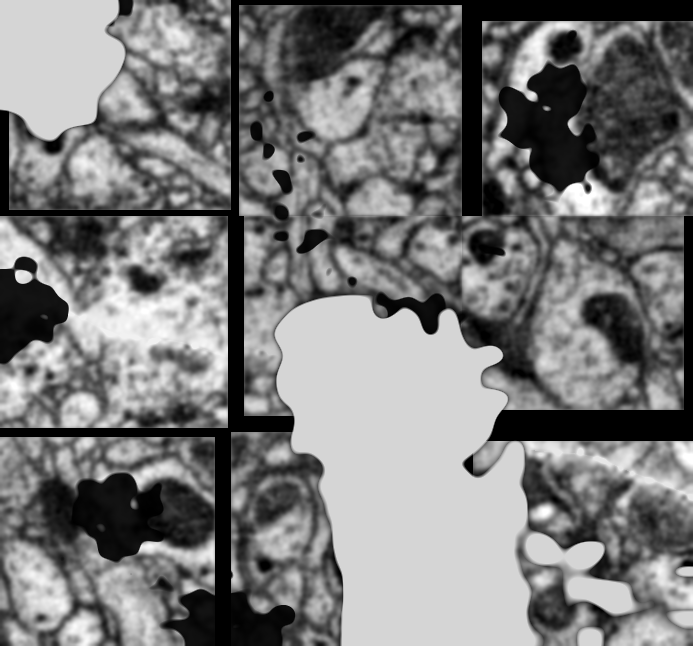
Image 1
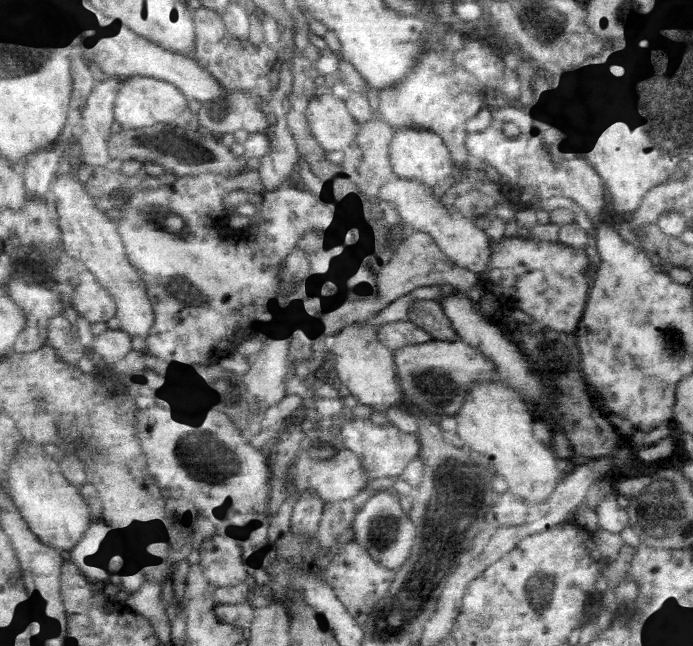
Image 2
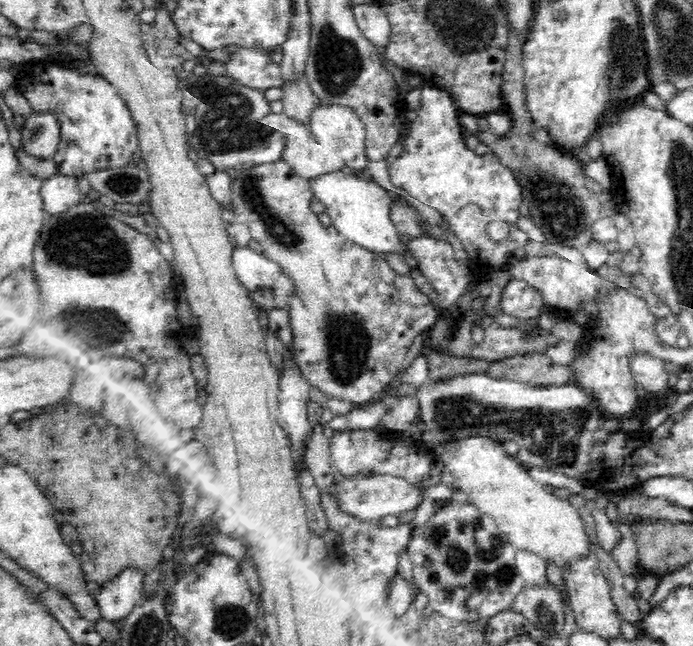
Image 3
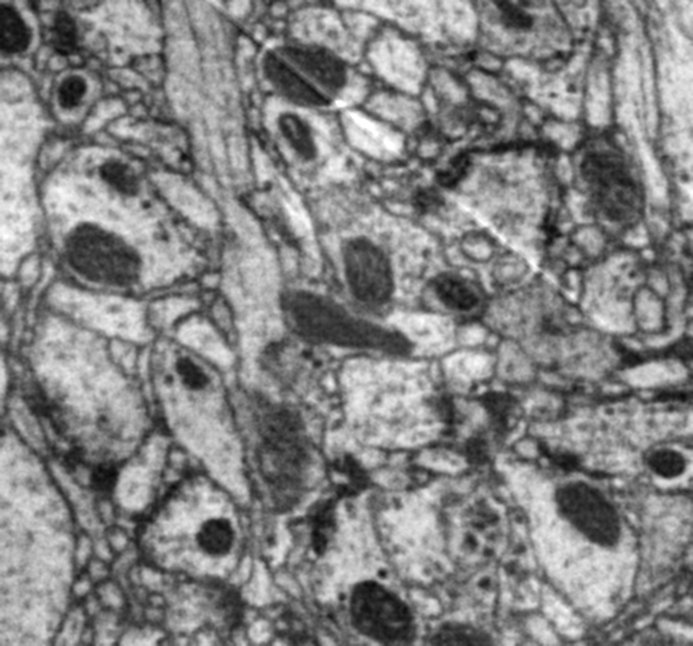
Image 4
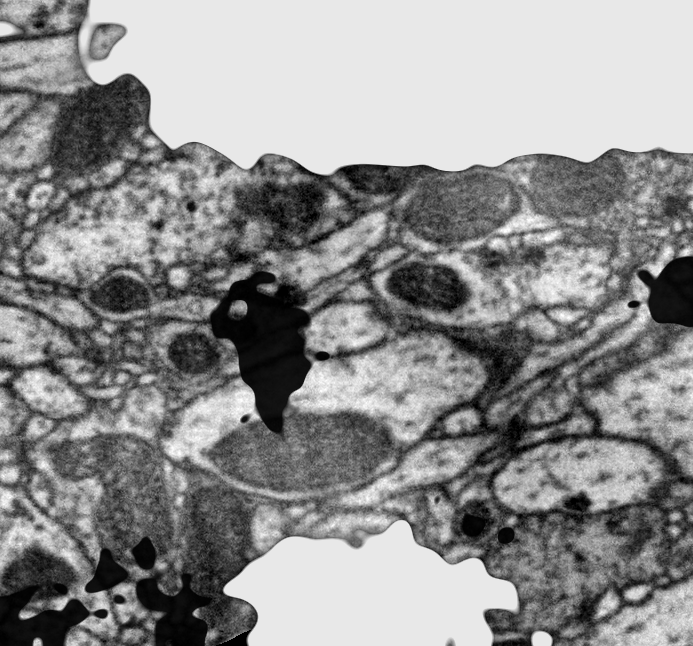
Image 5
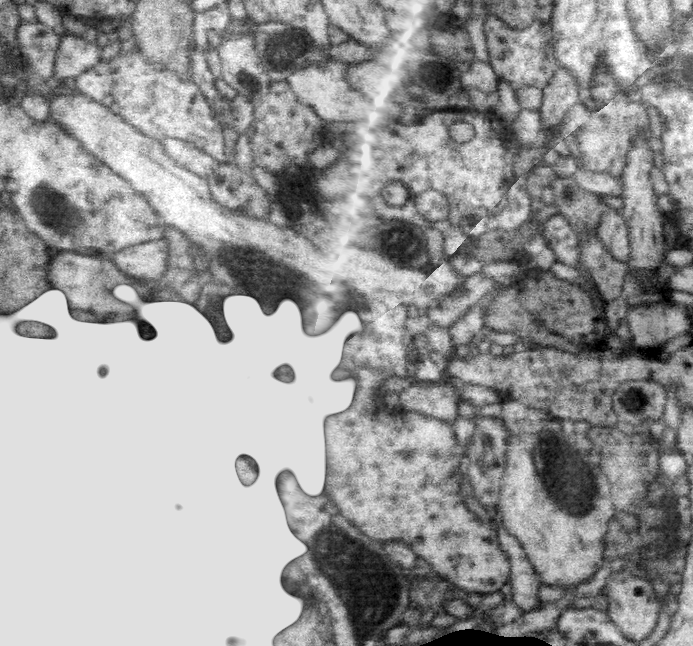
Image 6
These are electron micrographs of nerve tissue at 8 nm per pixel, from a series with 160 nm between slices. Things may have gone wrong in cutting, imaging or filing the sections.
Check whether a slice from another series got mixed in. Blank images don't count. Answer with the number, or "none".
5

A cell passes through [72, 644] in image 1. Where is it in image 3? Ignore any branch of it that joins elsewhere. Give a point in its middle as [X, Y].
[125, 592]

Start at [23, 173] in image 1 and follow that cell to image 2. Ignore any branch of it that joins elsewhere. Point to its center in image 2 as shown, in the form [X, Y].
[97, 116]

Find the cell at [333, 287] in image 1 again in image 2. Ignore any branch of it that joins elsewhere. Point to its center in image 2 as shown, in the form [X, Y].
[367, 163]

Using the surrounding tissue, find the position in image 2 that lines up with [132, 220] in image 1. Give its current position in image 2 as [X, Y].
[193, 175]

